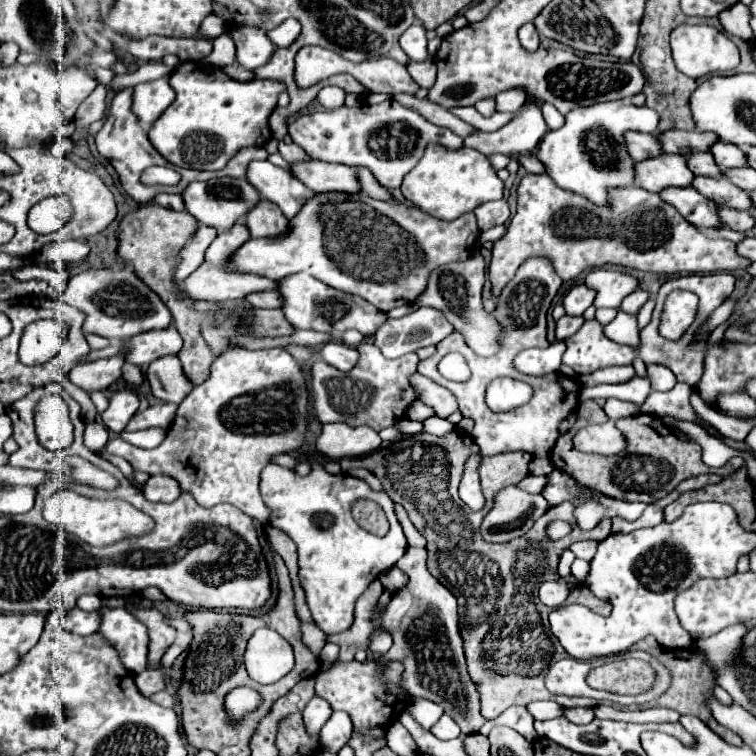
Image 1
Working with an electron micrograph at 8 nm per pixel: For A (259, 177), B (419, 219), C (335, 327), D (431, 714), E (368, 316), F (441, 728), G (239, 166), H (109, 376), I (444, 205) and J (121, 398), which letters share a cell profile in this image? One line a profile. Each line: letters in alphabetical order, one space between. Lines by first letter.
A
B
C E
D
F
G
H
I
J

